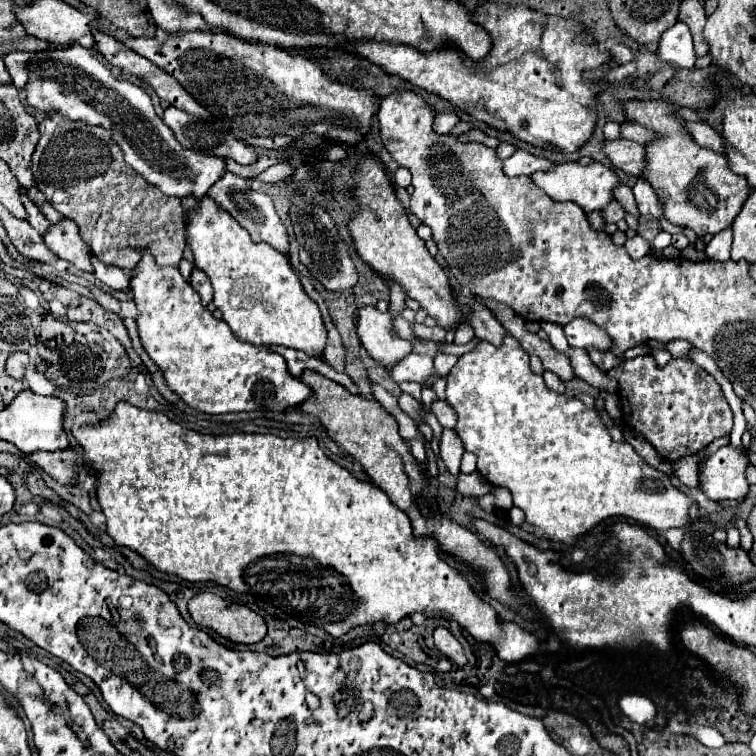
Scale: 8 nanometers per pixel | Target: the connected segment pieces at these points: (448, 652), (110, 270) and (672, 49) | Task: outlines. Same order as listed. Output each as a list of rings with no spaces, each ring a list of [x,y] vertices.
[[[438,627],[438,629],[434,631],[434,643],[436,643],[436,647],[438,647],[452,663],[456,663],[458,667],[464,667],[464,665],[468,663],[460,641],[458,641],[446,627]]]
[[[92,255],[92,265],[94,265],[94,277],[106,283],[108,287],[116,291],[130,291],[130,275],[114,265],[104,265],[100,259]]]
[[[684,23],[670,27],[660,37],[658,57],[666,63],[674,63],[676,67],[692,69],[696,63],[696,51],[692,43],[692,35]]]

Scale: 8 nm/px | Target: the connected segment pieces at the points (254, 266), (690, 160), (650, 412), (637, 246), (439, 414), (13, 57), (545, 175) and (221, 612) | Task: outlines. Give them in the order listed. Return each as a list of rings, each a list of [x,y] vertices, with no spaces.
[[[208,195],[194,209],[188,209],[184,219],[184,235],[194,251],[194,265],[212,281],[214,305],[242,341],[252,345],[284,345],[312,355],[322,353],[326,329],[320,309],[304,293],[286,255],[264,243],[252,243],[248,231]]]
[[[630,101],[622,105],[628,121],[654,129],[660,137],[646,143],[646,173],[644,179],[656,191],[660,203],[666,207],[666,219],[676,225],[692,229],[696,235],[720,233],[730,227],[740,213],[744,199],[750,195],[750,185],[744,177],[736,175],[722,153],[696,147],[684,131],[684,121],[674,115],[668,101]]]
[[[644,355],[614,367],[608,371],[608,377],[618,381],[624,423],[634,431],[644,433],[654,449],[668,461],[698,453],[715,439],[732,431],[732,409],[724,399],[720,385],[688,357],[670,359],[664,367],[658,367],[652,355]]]
[[[636,235],[636,237],[632,237],[632,239],[628,239],[628,241],[624,243],[624,247],[626,247],[626,251],[628,251],[628,255],[632,255],[634,259],[638,259],[638,257],[642,257],[642,255],[646,255],[646,253],[648,253],[648,249],[650,249],[650,245],[648,245],[648,241],[646,241],[646,239],[642,239],[640,235]]]
[[[434,401],[432,405],[430,405],[430,411],[436,415],[436,419],[440,421],[440,425],[444,427],[444,429],[454,429],[456,427],[456,421],[458,421],[458,415],[456,415],[456,411],[448,405],[448,401]]]
[[[18,51],[9,53],[4,59],[6,69],[16,88],[19,91],[24,90],[24,86],[28,80],[28,70],[25,68],[25,64],[32,58],[36,58],[36,52]]]
[[[596,161],[590,163],[590,165],[580,165],[580,163],[554,165],[548,171],[536,171],[536,173],[532,173],[530,179],[532,179],[534,185],[538,185],[554,201],[572,201],[572,203],[578,203],[586,213],[606,207],[612,201],[610,189],[620,183],[620,179],[616,177],[616,173],[610,167],[606,167],[602,163],[596,163]]]
[[[198,593],[190,599],[188,611],[196,625],[210,627],[232,643],[258,643],[266,635],[264,619],[252,609],[228,603],[216,593]]]

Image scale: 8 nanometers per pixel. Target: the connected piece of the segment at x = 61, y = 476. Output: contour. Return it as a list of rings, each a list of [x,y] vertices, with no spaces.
[[[72,449],[28,453],[30,461],[34,461],[52,479],[56,479],[56,481],[60,481],[64,485],[72,485],[74,483],[74,457],[76,457],[76,451],[72,451]]]

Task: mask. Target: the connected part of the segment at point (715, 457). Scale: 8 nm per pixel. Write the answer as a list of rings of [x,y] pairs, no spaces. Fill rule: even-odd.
[[[726,445],[724,453],[720,447],[700,467],[700,473],[698,473],[700,489],[712,501],[744,497],[748,493],[748,481],[744,477],[748,463],[750,463],[748,455],[742,455],[732,445]]]

